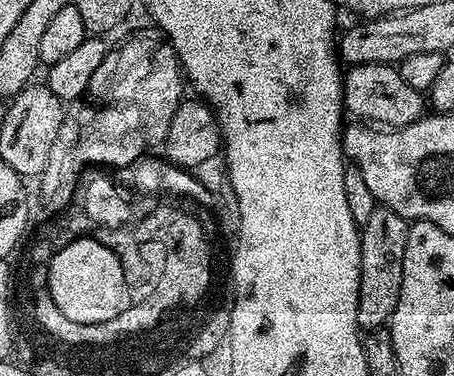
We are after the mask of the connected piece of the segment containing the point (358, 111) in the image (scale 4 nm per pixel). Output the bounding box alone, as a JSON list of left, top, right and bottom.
[342,63,428,129]

